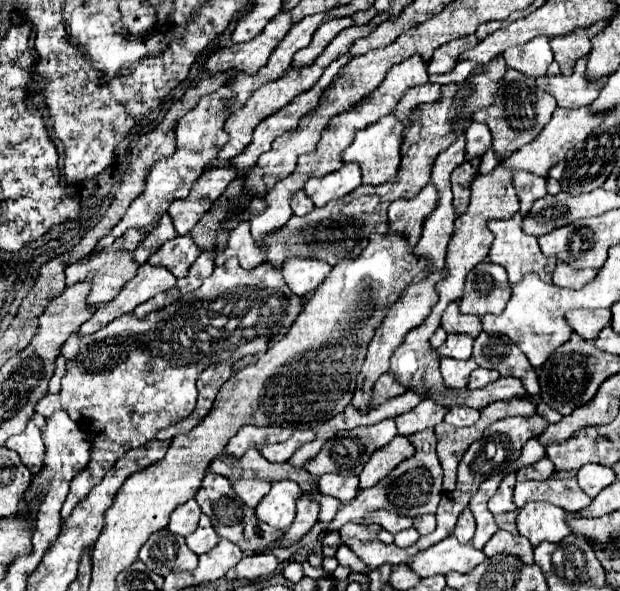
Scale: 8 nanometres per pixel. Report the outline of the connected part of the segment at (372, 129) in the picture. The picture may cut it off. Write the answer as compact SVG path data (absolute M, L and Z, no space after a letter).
M383 116L375 124L359 130L355 136L355 142L341 156L343 164L349 164L349 162L359 164L363 172L363 184L369 184L369 186L379 186L383 182L393 180L399 170L399 160L401 160L399 150L401 150L401 138L403 138L405 126L407 122L397 122L393 116Z

